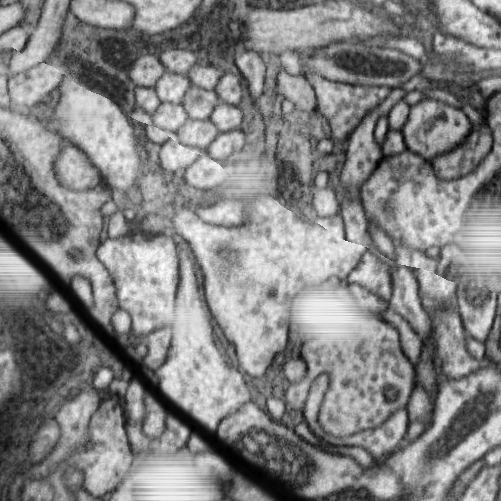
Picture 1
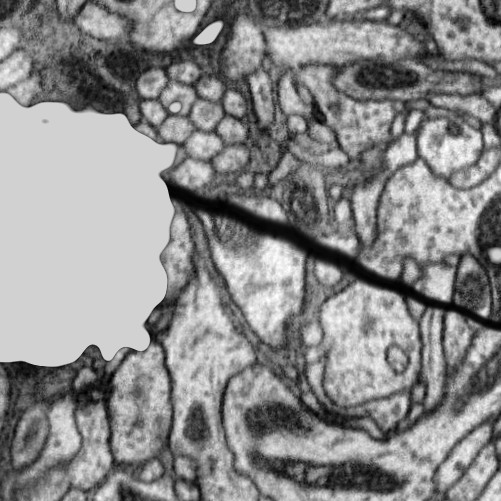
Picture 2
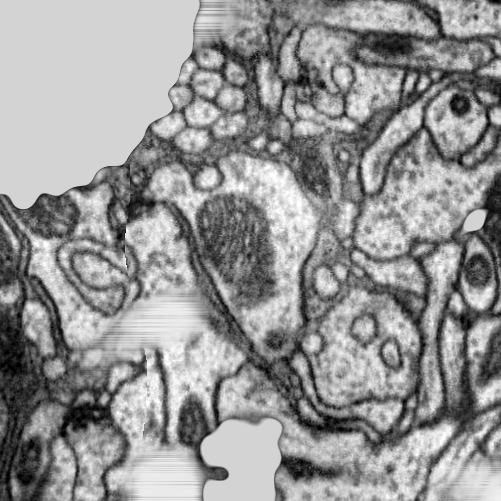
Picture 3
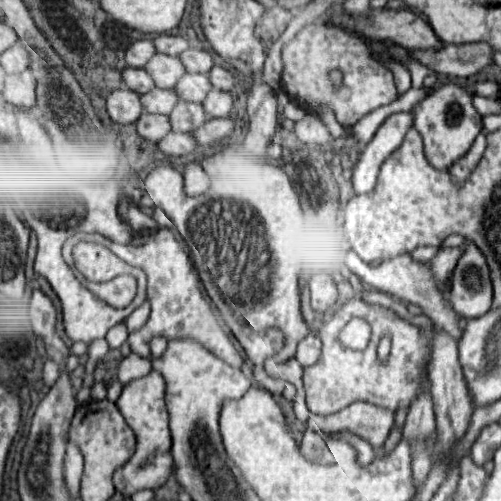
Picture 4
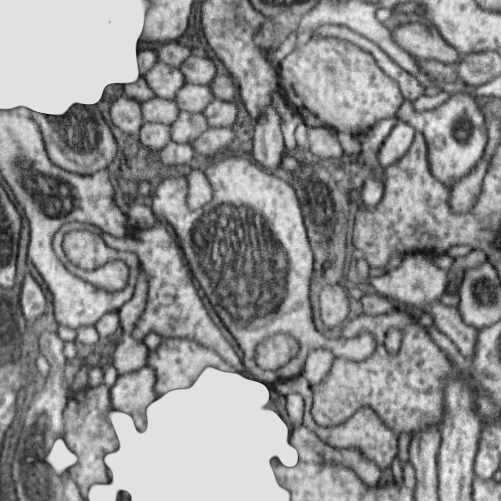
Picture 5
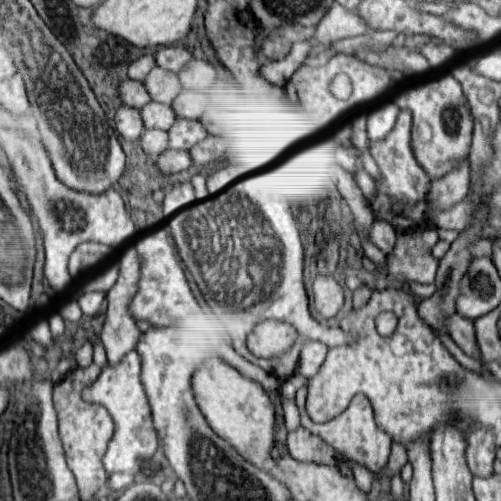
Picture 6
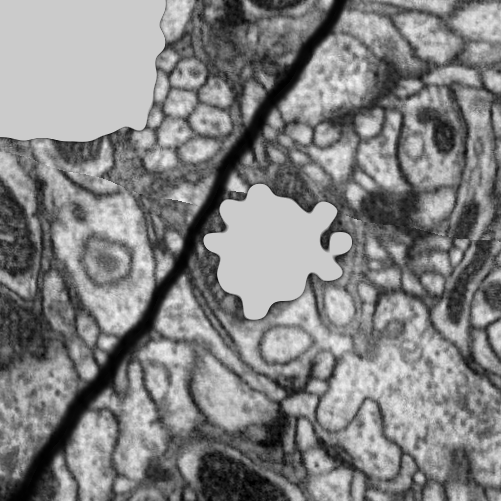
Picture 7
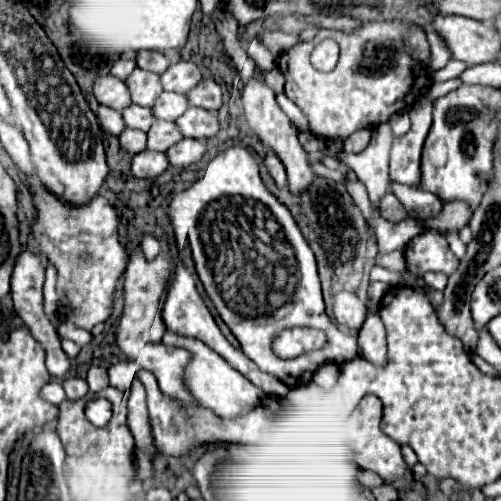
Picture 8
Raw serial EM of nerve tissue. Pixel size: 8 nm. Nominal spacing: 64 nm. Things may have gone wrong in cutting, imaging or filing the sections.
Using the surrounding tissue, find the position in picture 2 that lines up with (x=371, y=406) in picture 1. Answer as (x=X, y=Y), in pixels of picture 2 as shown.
(x=379, y=372)

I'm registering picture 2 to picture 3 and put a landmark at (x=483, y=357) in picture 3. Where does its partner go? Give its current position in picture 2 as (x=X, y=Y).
(x=488, y=358)

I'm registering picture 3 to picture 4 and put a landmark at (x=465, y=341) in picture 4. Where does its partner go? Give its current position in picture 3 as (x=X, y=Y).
(x=472, y=337)

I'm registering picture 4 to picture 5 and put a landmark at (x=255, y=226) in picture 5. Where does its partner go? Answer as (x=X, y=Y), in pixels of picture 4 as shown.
(x=248, y=216)

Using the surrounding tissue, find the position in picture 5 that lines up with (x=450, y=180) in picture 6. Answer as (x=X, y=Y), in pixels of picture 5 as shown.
(x=461, y=196)

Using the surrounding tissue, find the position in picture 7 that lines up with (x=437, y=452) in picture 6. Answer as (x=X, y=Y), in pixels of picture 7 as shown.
(x=448, y=458)

